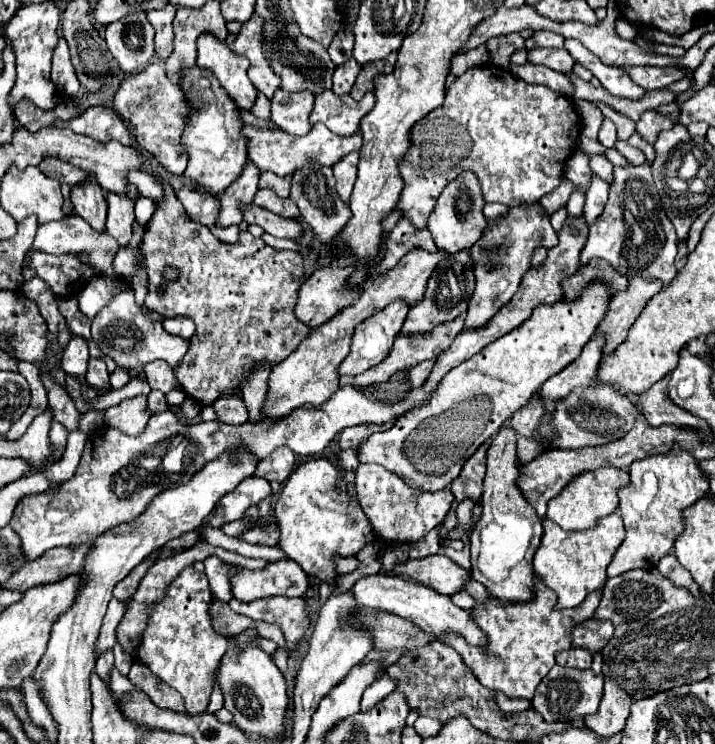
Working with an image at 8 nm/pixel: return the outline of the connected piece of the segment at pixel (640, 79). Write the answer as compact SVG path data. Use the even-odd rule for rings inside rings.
M627 66L625 72L645 90L665 88L681 78L685 78L683 68L657 68L657 66Z

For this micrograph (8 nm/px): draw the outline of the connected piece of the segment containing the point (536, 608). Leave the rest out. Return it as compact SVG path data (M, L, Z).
M535 578L535 598L531 602L501 606L495 598L489 596L485 606L473 608L471 612L473 620L489 638L485 650L467 646L461 636L445 634L441 642L449 644L461 654L463 662L471 668L471 672L477 676L477 680L483 686L495 692L503 692L509 698L531 700L543 676L547 676L547 672L555 666L555 654L571 648L571 628L591 618L595 608L599 606L599 600L601 600L601 592L591 592L591 596L587 596L587 600L579 604L579 608L555 610L557 604L555 592L547 588L539 578Z

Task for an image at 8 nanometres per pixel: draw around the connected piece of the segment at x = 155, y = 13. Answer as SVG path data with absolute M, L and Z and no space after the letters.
M167 4L159 10L151 10L151 12L147 12L147 18L155 28L155 56L159 60L167 60L167 56L171 56L171 48L173 48L175 6Z

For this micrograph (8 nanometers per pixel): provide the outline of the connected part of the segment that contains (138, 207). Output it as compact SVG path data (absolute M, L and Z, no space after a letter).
M139 198L136 200L134 213L135 220L145 226L147 222L151 219L153 212L155 211L155 202L149 200L149 198Z

